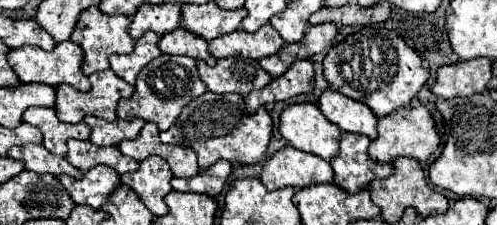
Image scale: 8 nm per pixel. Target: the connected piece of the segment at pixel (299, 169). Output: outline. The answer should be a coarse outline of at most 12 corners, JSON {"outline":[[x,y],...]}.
{"outline":[[286,145],[260,181],[270,191],[332,183],[322,157]]}

